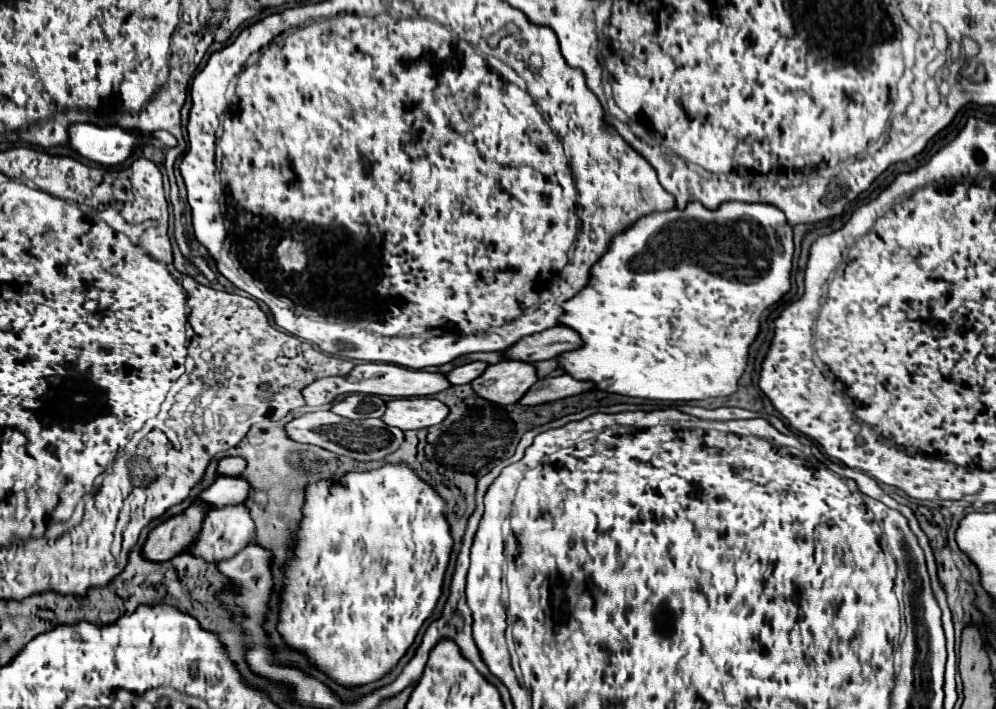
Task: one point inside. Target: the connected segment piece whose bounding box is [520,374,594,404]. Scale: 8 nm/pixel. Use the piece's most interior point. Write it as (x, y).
(548, 389)

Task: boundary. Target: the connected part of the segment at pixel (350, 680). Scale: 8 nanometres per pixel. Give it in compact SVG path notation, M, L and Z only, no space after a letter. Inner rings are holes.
M386 464L372 472L348 472L338 482L318 482L318 484L306 486L304 518L298 530L298 540L294 544L294 558L286 562L286 582L284 582L284 592L282 592L278 630L284 636L288 646L304 652L310 658L310 662L314 662L322 672L326 672L328 676L332 676L336 682L344 686L360 686L360 684L382 678L404 656L404 652L414 642L416 632L420 630L424 620L432 616L434 612L434 606L440 598L450 550L452 550L452 536L448 530L448 522L444 518L446 502L432 490L434 488L424 484L414 472L408 470L406 464L396 464L396 466Z

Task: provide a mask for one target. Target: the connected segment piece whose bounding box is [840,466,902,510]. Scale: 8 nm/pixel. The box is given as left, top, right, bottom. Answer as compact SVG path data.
M842 466L840 476L852 478L852 480L858 484L858 490L862 490L866 496L870 496L870 498L874 498L874 500L884 502L888 508L896 508L896 510L902 508L902 504L898 504L898 502L892 500L888 494L884 494L884 492L880 490L880 486L876 484L876 480L872 480L868 474L864 474L864 472L860 472L860 470L852 470L852 468L848 468L848 466Z

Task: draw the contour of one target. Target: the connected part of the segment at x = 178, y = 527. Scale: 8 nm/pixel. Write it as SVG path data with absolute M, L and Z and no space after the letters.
M194 500L184 512L170 516L160 526L156 526L144 544L144 558L152 562L164 562L186 550L202 530L208 504Z

